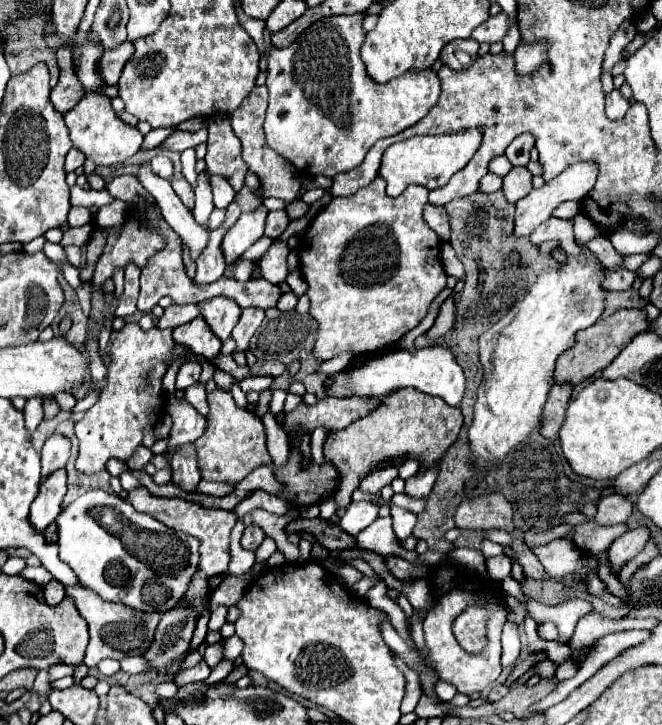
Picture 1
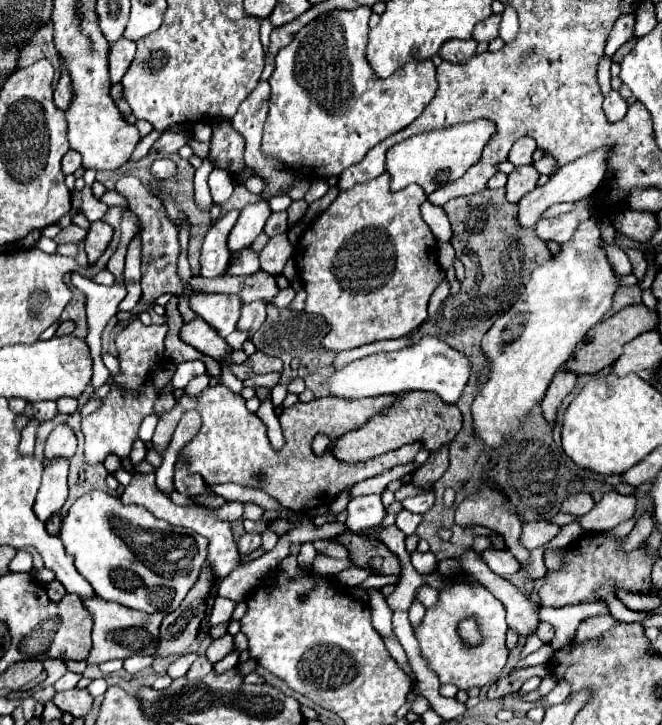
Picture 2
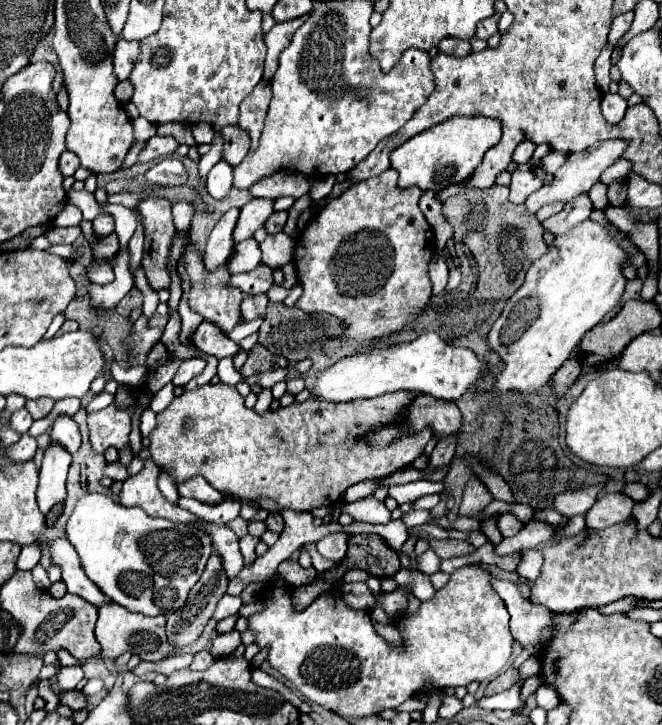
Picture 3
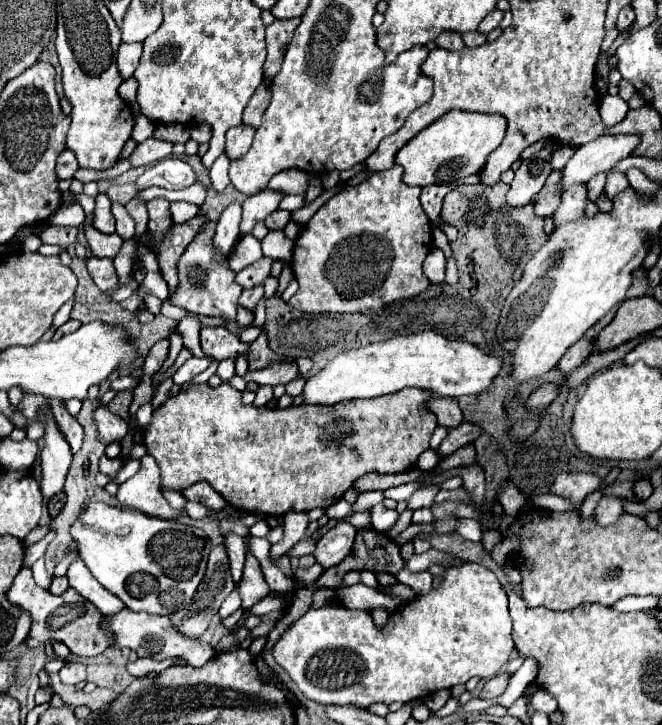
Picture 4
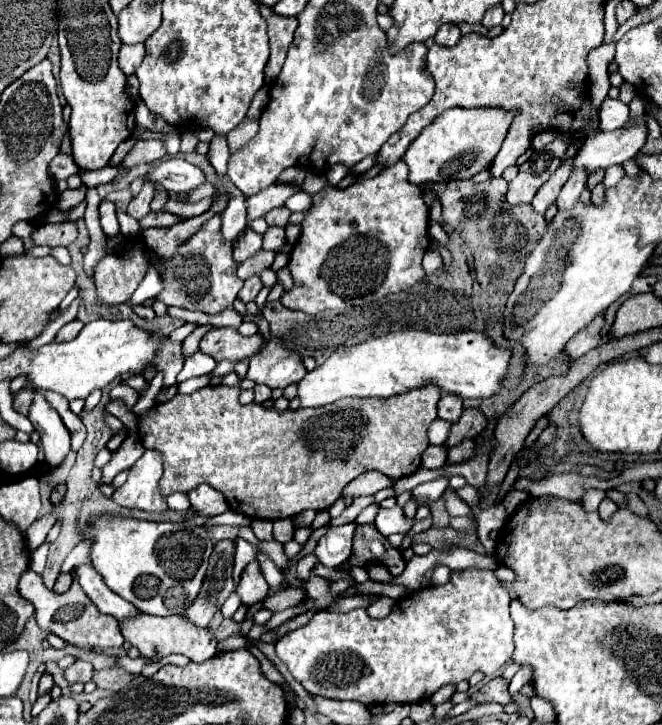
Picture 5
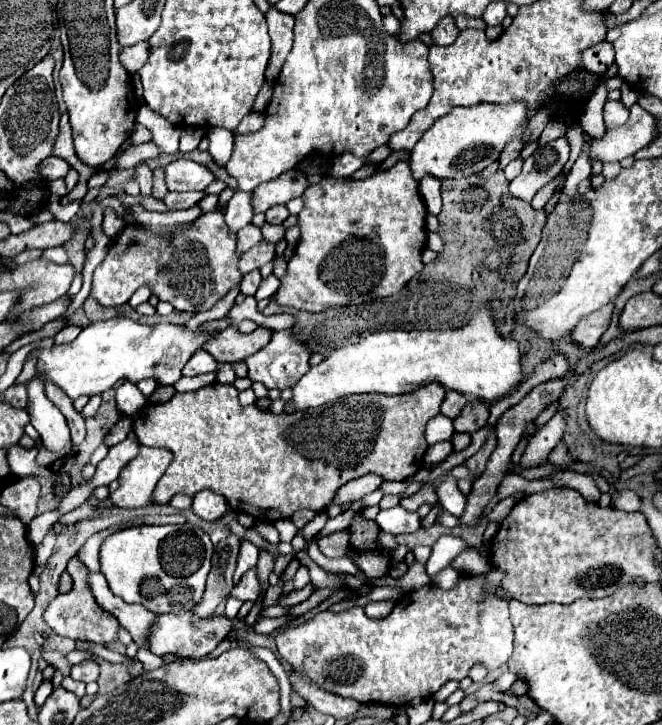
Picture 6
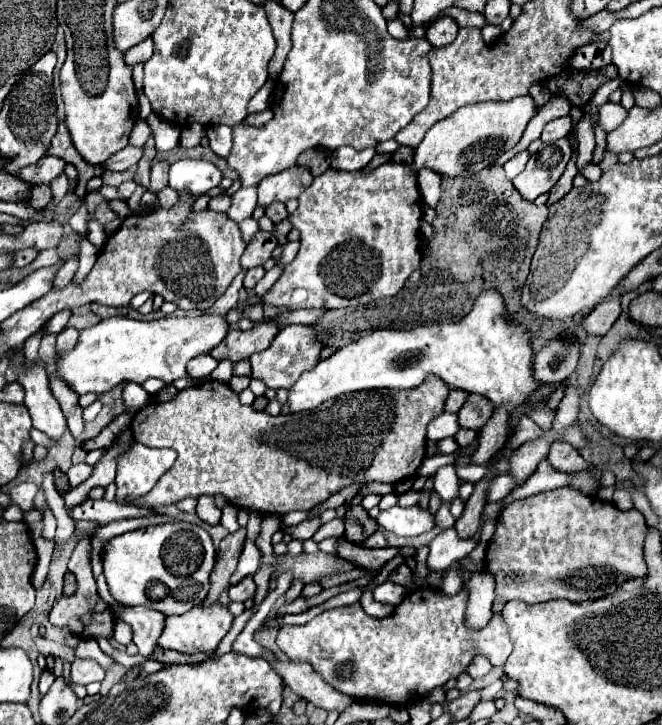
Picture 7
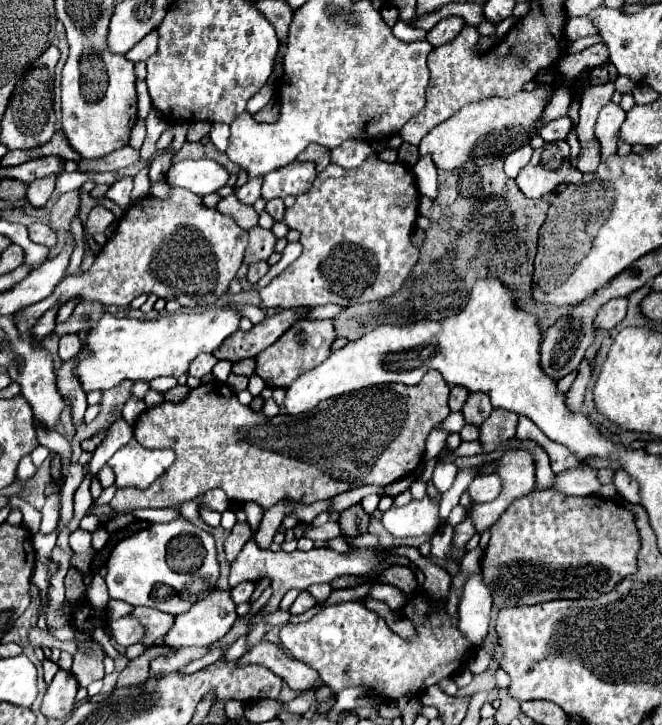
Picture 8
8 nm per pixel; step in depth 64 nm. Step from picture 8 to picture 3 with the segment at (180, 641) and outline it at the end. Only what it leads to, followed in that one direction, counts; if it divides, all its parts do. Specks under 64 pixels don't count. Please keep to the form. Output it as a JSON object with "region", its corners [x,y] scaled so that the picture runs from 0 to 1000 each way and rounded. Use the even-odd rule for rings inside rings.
{"region":[[[163,833],[157,839],[148,839],[148,858],[145,858],[145,880],[151,880],[154,888],[154,908],[178,908],[184,899],[208,902],[215,910],[245,910],[257,902],[263,902],[266,891],[257,888],[251,877],[251,852],[248,850],[218,850],[205,844],[193,844],[178,833]],[[302,897],[293,902],[287,921],[290,924],[308,924],[308,921],[314,921],[314,916],[320,916],[320,902],[314,897]]]}

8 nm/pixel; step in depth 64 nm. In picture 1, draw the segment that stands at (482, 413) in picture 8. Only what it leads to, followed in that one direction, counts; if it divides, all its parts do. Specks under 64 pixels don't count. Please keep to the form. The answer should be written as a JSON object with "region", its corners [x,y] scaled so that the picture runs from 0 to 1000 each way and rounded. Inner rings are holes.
{"region":[[[659,637],[653,646],[634,646],[625,657],[619,657],[613,662],[613,681],[619,684],[628,684],[628,687],[637,687],[637,684],[647,684],[656,665],[659,665],[659,657],[662,657],[662,646],[665,646],[665,637]]]}

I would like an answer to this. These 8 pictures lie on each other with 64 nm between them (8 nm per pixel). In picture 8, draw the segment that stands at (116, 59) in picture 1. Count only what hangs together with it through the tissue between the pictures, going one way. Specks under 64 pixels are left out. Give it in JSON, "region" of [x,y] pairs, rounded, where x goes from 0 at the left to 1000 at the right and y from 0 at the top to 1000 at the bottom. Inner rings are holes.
{"region":[[[230,41],[227,47],[221,47],[221,50],[190,74],[190,80],[199,83],[199,86],[224,83],[236,69],[239,69],[239,44]]]}

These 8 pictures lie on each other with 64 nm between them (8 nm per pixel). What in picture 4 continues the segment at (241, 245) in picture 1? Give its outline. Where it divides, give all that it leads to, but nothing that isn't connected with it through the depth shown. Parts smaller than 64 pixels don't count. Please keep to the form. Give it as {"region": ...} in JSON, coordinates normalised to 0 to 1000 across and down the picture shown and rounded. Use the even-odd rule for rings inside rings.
{"region":[[[399,262],[390,265],[387,270],[372,273],[372,279],[366,281],[366,306],[363,306],[363,320],[375,323],[381,320],[381,312],[390,303],[399,303],[408,292],[414,292],[420,287],[420,281],[426,279],[429,268],[420,262]]]}

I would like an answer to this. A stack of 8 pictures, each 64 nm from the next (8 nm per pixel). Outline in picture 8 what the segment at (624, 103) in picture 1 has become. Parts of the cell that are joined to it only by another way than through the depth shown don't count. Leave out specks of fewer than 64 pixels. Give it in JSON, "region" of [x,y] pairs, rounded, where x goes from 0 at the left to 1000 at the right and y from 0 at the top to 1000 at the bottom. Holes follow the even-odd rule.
{"region":[[[927,141],[915,143],[906,152],[897,182],[900,182],[900,190],[909,199],[909,218],[931,210],[931,193],[934,193],[931,188],[937,185],[937,177],[940,177],[943,166],[946,166],[946,154]]]}

